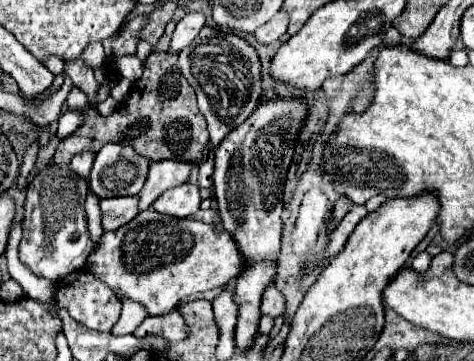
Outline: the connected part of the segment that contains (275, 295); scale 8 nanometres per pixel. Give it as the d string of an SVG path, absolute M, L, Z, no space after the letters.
M271 284L265 294L263 294L263 304L261 304L261 314L271 316L273 320L285 314L285 298L283 294Z

